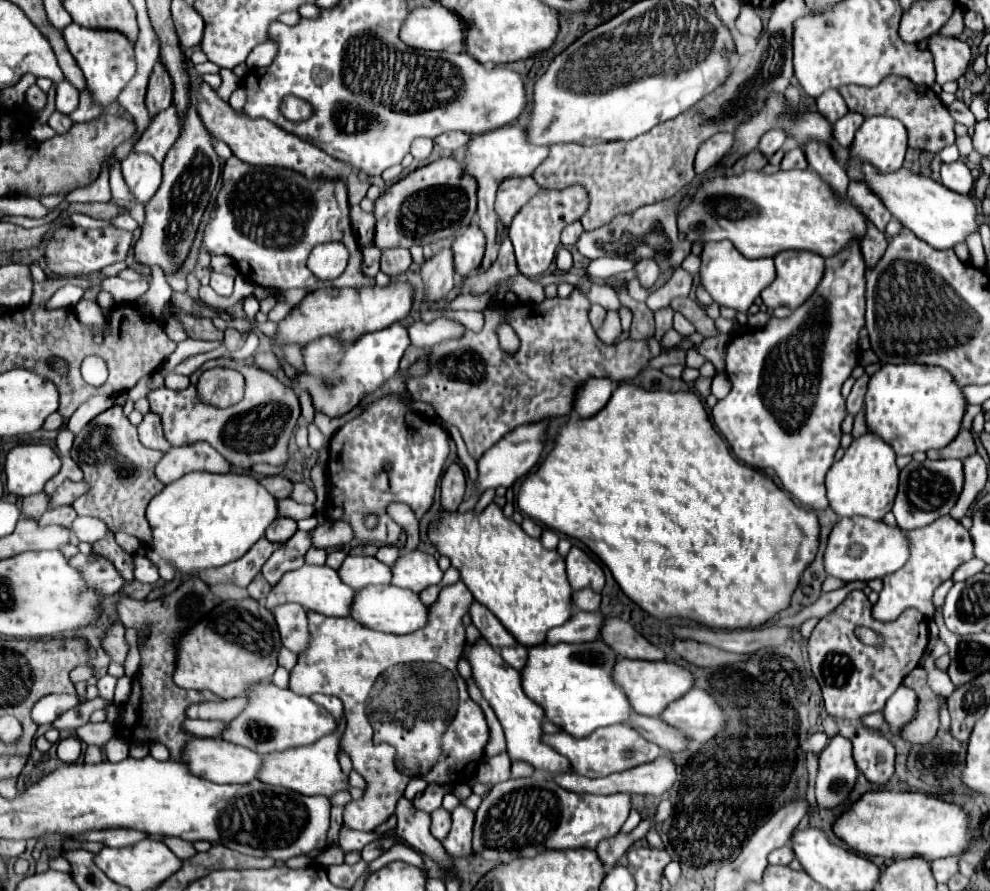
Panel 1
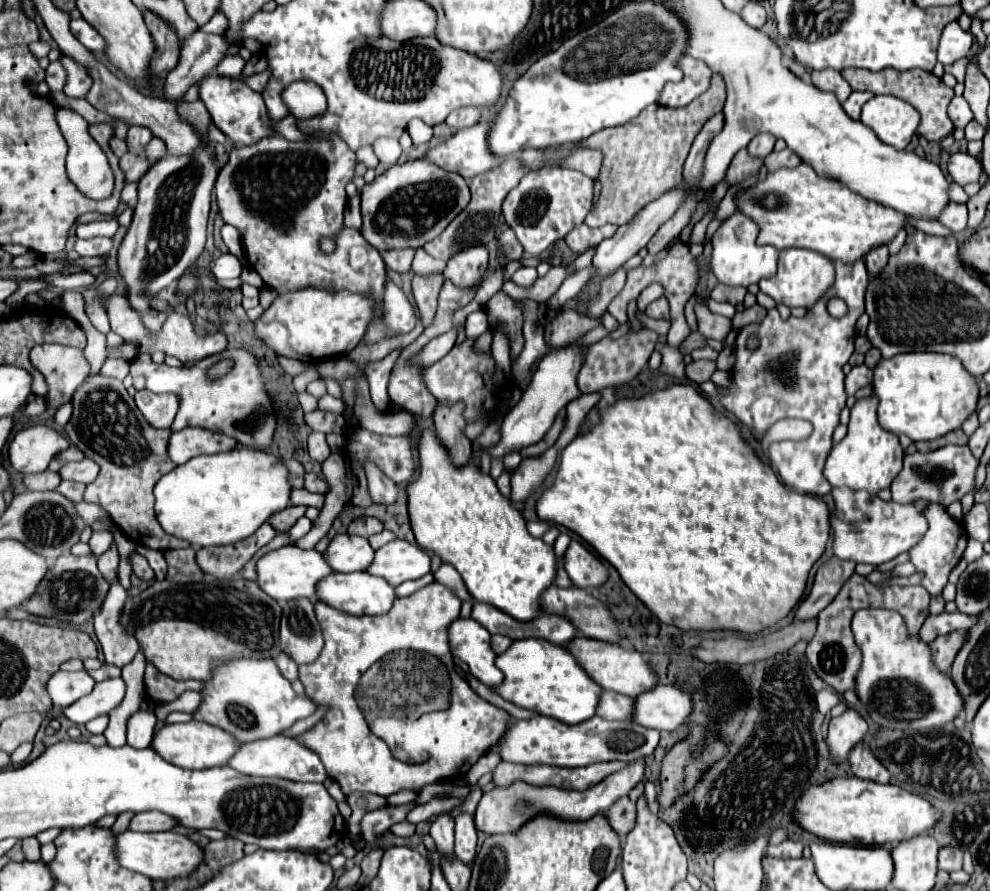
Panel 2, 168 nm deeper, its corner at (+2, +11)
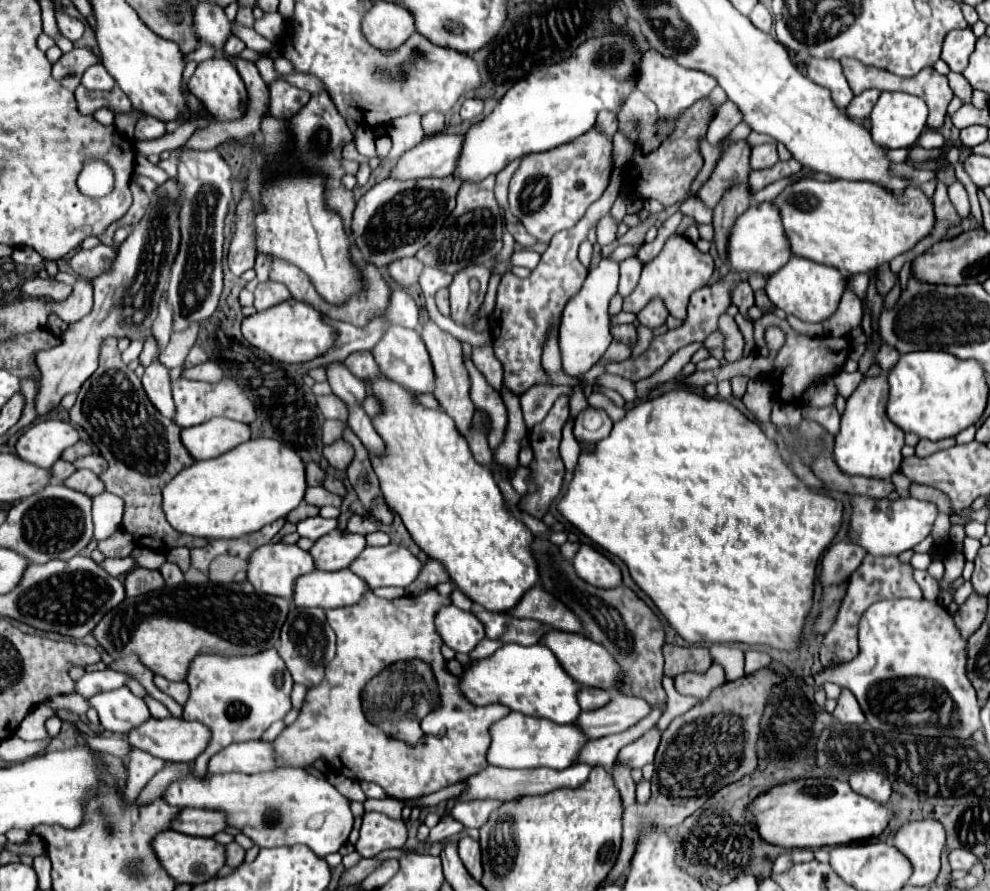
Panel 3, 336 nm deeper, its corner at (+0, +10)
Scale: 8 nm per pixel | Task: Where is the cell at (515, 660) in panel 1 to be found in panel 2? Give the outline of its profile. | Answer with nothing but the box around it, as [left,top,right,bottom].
[491,635,513,655]

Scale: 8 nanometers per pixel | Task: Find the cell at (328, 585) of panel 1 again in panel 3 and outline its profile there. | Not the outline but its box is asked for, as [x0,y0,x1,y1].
[247,544,315,598]

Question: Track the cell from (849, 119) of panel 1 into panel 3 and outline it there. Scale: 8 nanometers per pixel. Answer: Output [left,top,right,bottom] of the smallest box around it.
[847,88,881,120]

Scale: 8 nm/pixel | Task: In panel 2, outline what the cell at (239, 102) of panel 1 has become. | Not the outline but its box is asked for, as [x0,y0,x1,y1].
[241,71,269,91]

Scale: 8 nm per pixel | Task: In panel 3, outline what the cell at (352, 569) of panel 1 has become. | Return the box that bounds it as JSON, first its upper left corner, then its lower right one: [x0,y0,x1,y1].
[309,530,365,570]

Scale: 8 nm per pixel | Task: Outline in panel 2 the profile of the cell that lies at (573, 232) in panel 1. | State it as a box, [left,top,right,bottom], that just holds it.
[565,225,617,253]

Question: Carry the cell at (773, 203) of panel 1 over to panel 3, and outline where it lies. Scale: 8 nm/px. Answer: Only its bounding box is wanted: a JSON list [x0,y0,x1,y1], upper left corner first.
[773,178,937,276]

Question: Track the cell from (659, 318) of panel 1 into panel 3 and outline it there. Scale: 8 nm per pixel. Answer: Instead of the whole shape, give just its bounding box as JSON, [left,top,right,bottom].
[637,298,669,328]

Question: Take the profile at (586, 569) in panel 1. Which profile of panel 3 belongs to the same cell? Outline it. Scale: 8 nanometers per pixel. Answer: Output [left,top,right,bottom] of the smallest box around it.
[573,544,623,588]

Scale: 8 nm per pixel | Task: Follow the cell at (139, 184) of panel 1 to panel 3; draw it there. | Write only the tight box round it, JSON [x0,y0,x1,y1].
[135,116,165,140]

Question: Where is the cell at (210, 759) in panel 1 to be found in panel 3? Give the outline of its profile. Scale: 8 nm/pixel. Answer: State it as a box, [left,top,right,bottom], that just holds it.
[125,716,209,764]

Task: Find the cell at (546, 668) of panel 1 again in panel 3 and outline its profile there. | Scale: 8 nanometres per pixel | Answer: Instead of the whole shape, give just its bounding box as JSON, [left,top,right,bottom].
[459,644,581,724]

